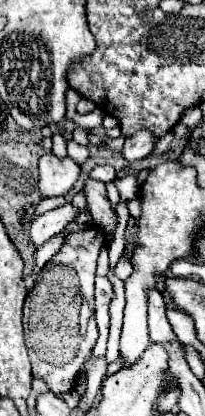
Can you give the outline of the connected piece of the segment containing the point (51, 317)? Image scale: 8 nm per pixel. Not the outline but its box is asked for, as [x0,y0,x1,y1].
[24,227,106,393]

